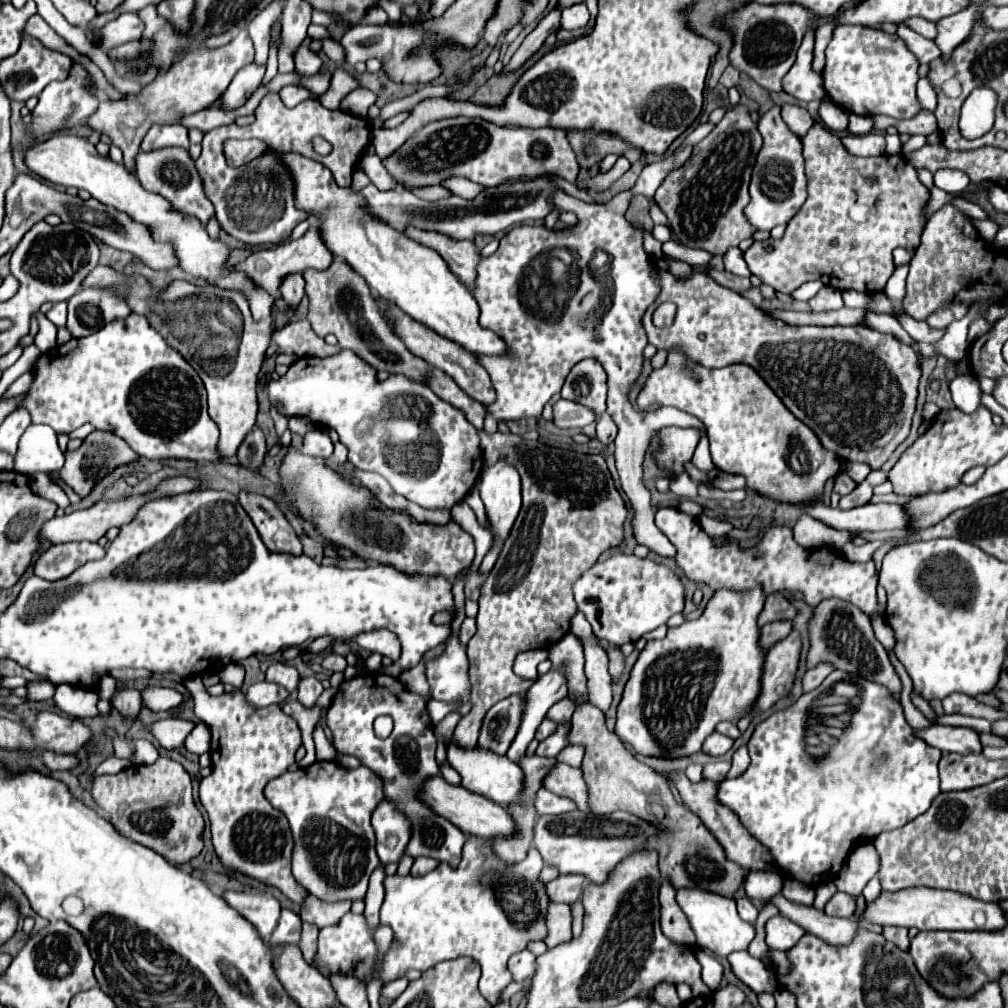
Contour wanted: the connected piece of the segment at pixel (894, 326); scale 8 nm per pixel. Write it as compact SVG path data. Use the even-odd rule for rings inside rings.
M868 312L868 316L866 316L866 322L868 322L868 326L870 328L876 328L878 332L884 332L884 334L894 334L900 342L904 342L904 344L910 344L910 346L916 346L916 342L900 328L900 324L898 324L898 320L894 318L894 316L890 316L890 314L872 314L872 312Z

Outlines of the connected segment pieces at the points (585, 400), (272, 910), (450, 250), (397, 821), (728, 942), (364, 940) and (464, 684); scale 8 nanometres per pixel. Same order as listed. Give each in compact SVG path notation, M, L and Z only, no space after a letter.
M582 360L568 374L562 398L590 408L596 416L606 410L606 372L598 360Z
M224 892L222 898L240 912L240 916L244 916L250 924L254 924L254 928L258 930L262 940L268 940L272 930L278 924L278 916L280 916L280 902L270 896L270 894L262 894L262 892Z
M406 228L406 236L436 250L448 264L450 272L458 276L460 282L464 284L474 284L476 278L476 266L480 262L480 254L474 248L472 240L452 240L446 234L440 232L424 232L420 228Z
M382 798L372 812L372 828L376 832L376 852L380 862L398 862L412 836L412 826L406 814L400 812L392 800Z
M678 888L676 890L676 902L678 902L680 910L686 914L690 928L696 934L696 944L700 948L710 950L712 954L728 956L730 952L746 950L748 944L752 942L752 938L756 936L754 926L740 920L738 912L736 912L734 898L714 894L714 892L706 892L702 888Z
M346 914L338 926L328 926L320 930L320 942L318 942L318 962L326 964L332 974L344 974L344 976L356 976L362 982L370 982L372 968L374 968L374 956L376 956L376 944L372 940L372 934L366 926L364 916L360 914Z
M454 594L458 616L452 622L452 636L446 640L446 650L440 658L428 662L426 676L430 692L436 700L444 702L468 702L470 700L470 680L468 680L468 658L466 648L458 642L460 624L464 614L464 594Z

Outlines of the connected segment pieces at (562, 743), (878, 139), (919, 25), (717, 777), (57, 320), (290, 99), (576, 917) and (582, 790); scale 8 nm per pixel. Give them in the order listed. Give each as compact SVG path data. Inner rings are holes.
M560 724L558 730L556 730L550 738L546 738L544 742L540 742L536 754L538 754L538 756L544 756L544 758L554 758L562 748L568 746L568 744L566 744L566 734L568 734L568 732L570 732L570 726L568 726L568 724Z
M882 134L847 135L841 141L850 154L866 158L884 154L884 146L886 146Z
M908 18L904 24L910 30L914 30L916 34L924 36L924 38L936 38L936 26L934 26L934 22L928 22L924 18Z
M710 762L710 764L704 764L704 778L710 778L714 782L722 782L726 778L730 770L730 762Z
M58 302L52 306L52 310L46 314L48 320L52 320L56 326L64 326L66 324L66 302Z
M284 86L284 88L280 90L280 98L282 98L282 102L284 102L286 106L296 106L296 104L300 104L302 100L310 98L310 92L304 90L304 88L296 88L296 86Z
M580 900L574 902L574 904L570 904L570 908L572 908L572 932L574 932L574 936L578 936L582 932L584 908L582 908L582 902Z
M554 764L552 770L544 776L542 786L550 790L552 794L566 796L578 804L578 810L588 812L588 796L586 796L586 784L582 778L580 768L572 768L566 764Z

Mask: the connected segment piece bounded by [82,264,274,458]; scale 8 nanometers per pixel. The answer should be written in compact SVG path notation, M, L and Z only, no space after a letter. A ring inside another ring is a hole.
M98 264L82 282L82 288L90 286L116 288L130 304L130 310L146 316L150 326L168 342L168 346L198 372L208 392L210 418L220 428L218 454L220 458L232 458L256 422L256 382L264 352L274 334L274 312L256 322L246 294L240 290L226 290L214 284L196 286L186 280L172 280L166 288L156 288L144 276L124 274L102 264Z

